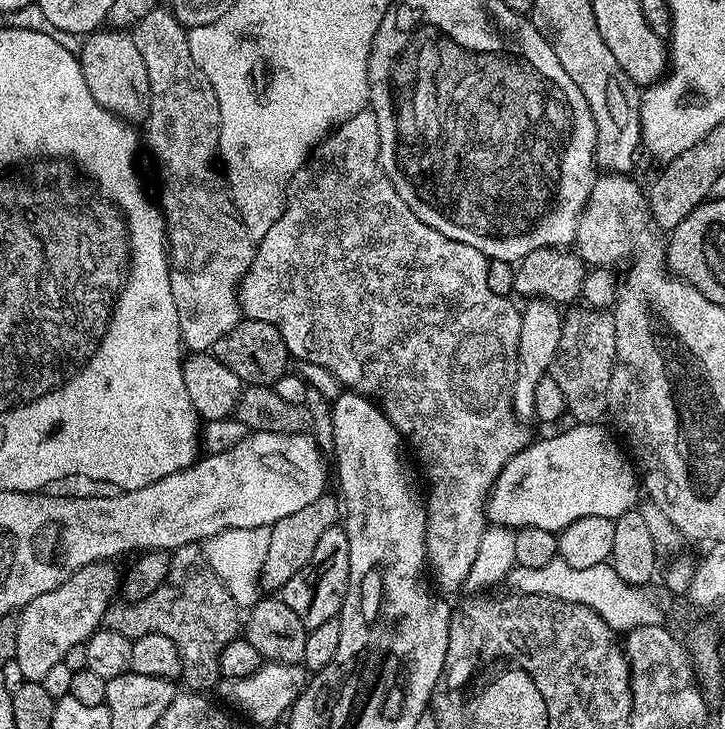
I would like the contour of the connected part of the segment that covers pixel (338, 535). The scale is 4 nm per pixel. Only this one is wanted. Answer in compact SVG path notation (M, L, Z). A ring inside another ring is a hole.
M337 526L326 530L322 538L318 538L318 546L314 546L314 554L290 582L286 582L282 589L282 598L298 618L309 629L314 626L322 626L322 622L330 622L337 619L340 607L344 601L344 595L348 589L350 578L350 542L348 533L343 527Z

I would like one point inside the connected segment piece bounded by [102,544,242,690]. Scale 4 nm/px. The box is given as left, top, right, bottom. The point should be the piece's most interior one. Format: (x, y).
(193, 608)

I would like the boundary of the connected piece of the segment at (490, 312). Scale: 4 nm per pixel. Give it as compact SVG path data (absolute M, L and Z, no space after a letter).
M363 110L355 112L349 116L347 120L341 120L329 131L328 135L312 149L304 167L299 168L292 176L292 181L288 183L288 196L286 207L280 221L274 226L270 226L270 234L266 234L266 238L262 238L258 242L256 256L252 259L250 270L246 273L243 280L238 285L238 295L240 297L240 307L243 315L250 319L258 319L262 322L268 322L278 330L278 334L282 336L282 342L288 348L289 357L300 359L304 364L317 364L325 367L326 370L333 373L335 379L340 384L344 383L345 389L359 392L361 396L368 397L373 402L378 402L383 408L388 421L400 431L401 437L406 438L406 444L416 451L416 460L424 467L424 476L428 479L429 488L426 488L426 503L428 505L428 563L434 569L436 567L435 583L445 588L443 591L456 592L461 591L466 574L470 574L470 566L474 562L474 554L478 554L478 542L482 538L486 527L486 501L488 492L492 488L493 482L496 480L497 474L500 472L501 461L499 459L492 460L492 439L496 436L496 431L504 424L504 419L509 419L512 416L512 391L514 390L514 378L518 370L518 336L520 334L520 318L522 315L521 309L515 308L509 297L499 296L494 294L494 290L490 290L490 286L486 286L486 274L488 273L488 257L482 254L482 250L474 250L474 246L466 246L466 242L458 242L454 238L446 238L446 234L442 234L438 230L434 230L430 226L426 226L426 222L422 222L414 214L414 210L410 210L410 206L406 206L406 202L402 202L402 198L398 198L398 190L394 190L394 186L390 182L390 178L385 174L384 168L380 165L380 139L378 138L378 118L371 110Z

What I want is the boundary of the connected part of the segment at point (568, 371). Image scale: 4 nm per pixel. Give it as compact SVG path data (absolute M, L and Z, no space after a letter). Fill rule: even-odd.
M582 308L580 312L572 312L565 317L561 325L559 348L556 358L549 368L549 375L554 378L561 389L566 404L566 411L575 423L599 423L608 411L610 378L616 361L617 338L614 330L613 316L609 311Z

